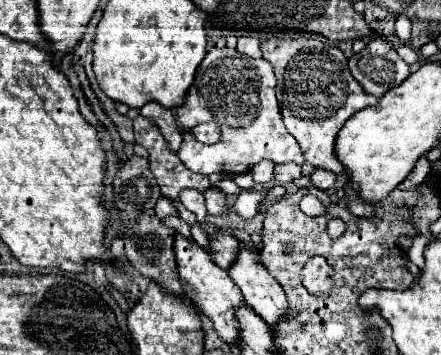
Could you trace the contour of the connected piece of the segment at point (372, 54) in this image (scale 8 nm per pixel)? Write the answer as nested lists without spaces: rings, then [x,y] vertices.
[[[372,39],[360,53],[350,57],[350,71],[366,93],[382,97],[410,75],[410,65],[398,57],[392,43]]]

